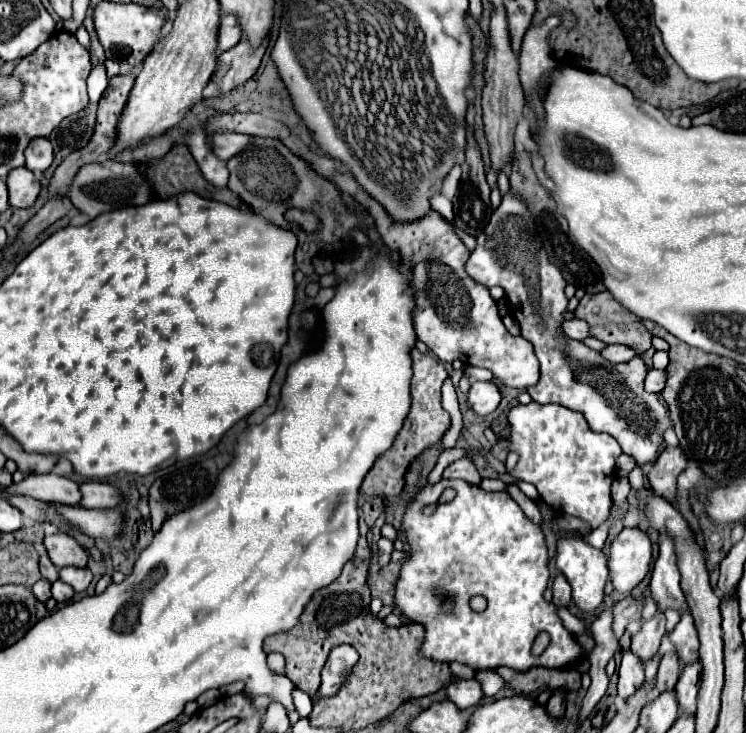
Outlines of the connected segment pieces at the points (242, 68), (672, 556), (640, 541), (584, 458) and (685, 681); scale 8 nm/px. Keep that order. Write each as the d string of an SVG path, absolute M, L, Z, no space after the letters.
M268 36L262 40L262 44L258 48L252 48L252 44L248 44L248 40L244 38L234 48L222 52L218 58L222 62L222 68L216 74L220 92L228 92L228 90L244 84L250 76L254 76L254 72L260 66L260 60L266 52L266 46L268 46Z
M668 534L660 536L660 554L652 570L652 598L656 600L660 610L680 608L684 602L684 592L680 588L680 572L678 572L678 556L676 546Z
M624 528L610 546L610 580L620 594L628 594L650 572L652 542L640 528Z
M530 402L528 406L516 404L508 412L508 426L510 426L510 434L508 434L510 446L508 448L518 454L518 464L512 476L516 480L534 484L540 492L540 498L552 510L578 516L584 522L588 522L590 528L598 528L608 518L608 512L612 506L610 486L616 478L616 460L622 454L622 448L618 448L618 442L610 434L592 432L590 426L586 424L586 418L580 412L568 410L560 404L546 404L546 406L536 404L536 402Z
M696 660L694 664L686 664L682 668L680 680L676 684L676 694L678 694L678 704L682 708L684 714L694 714L696 712L696 696L698 696L698 688L700 688L700 660Z

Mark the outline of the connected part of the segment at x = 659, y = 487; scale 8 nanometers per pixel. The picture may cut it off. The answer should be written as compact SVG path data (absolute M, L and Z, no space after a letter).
M666 448L658 456L656 464L652 466L652 470L648 474L652 490L658 496L672 502L674 506L678 506L678 502L676 502L676 478L680 476L680 472L684 472L684 468L686 468L686 458L684 458L682 450L680 448Z

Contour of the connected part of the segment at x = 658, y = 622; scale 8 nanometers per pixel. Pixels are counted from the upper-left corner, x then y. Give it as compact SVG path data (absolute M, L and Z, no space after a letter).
M656 612L650 620L646 620L642 624L642 628L632 636L632 652L636 656L640 656L642 662L650 660L658 648L660 648L660 640L662 636L666 634L666 618L664 618L664 612Z

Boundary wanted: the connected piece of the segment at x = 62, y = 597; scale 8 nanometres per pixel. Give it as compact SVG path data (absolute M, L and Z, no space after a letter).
M56 580L54 584L52 584L52 598L56 600L56 602L66 602L66 600L70 600L74 596L74 590L68 586L68 584L64 584L64 582L60 582L60 580Z

